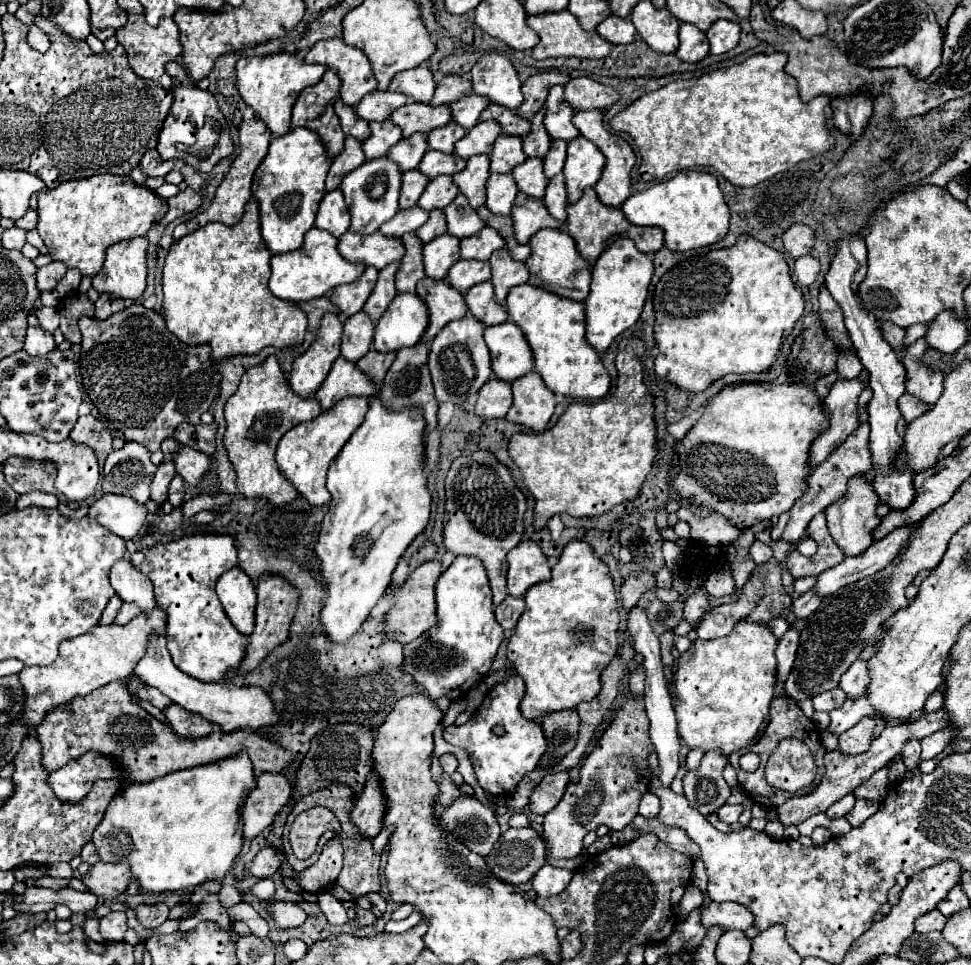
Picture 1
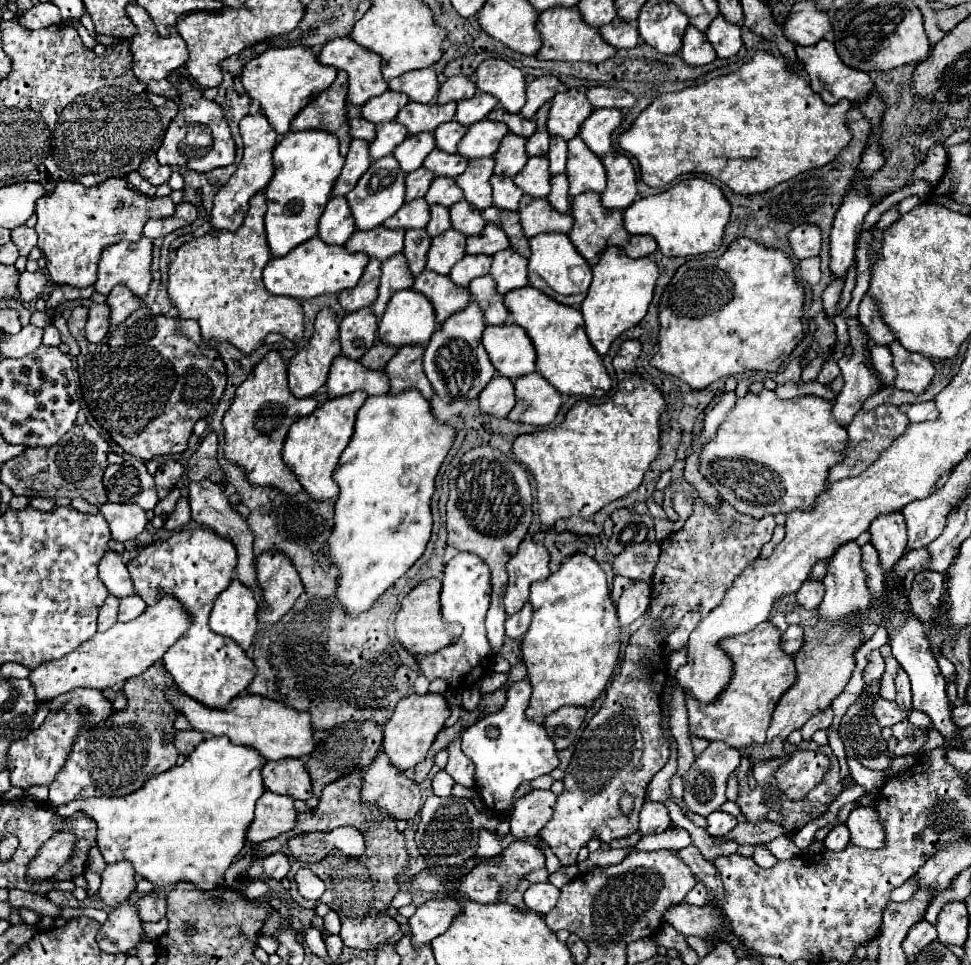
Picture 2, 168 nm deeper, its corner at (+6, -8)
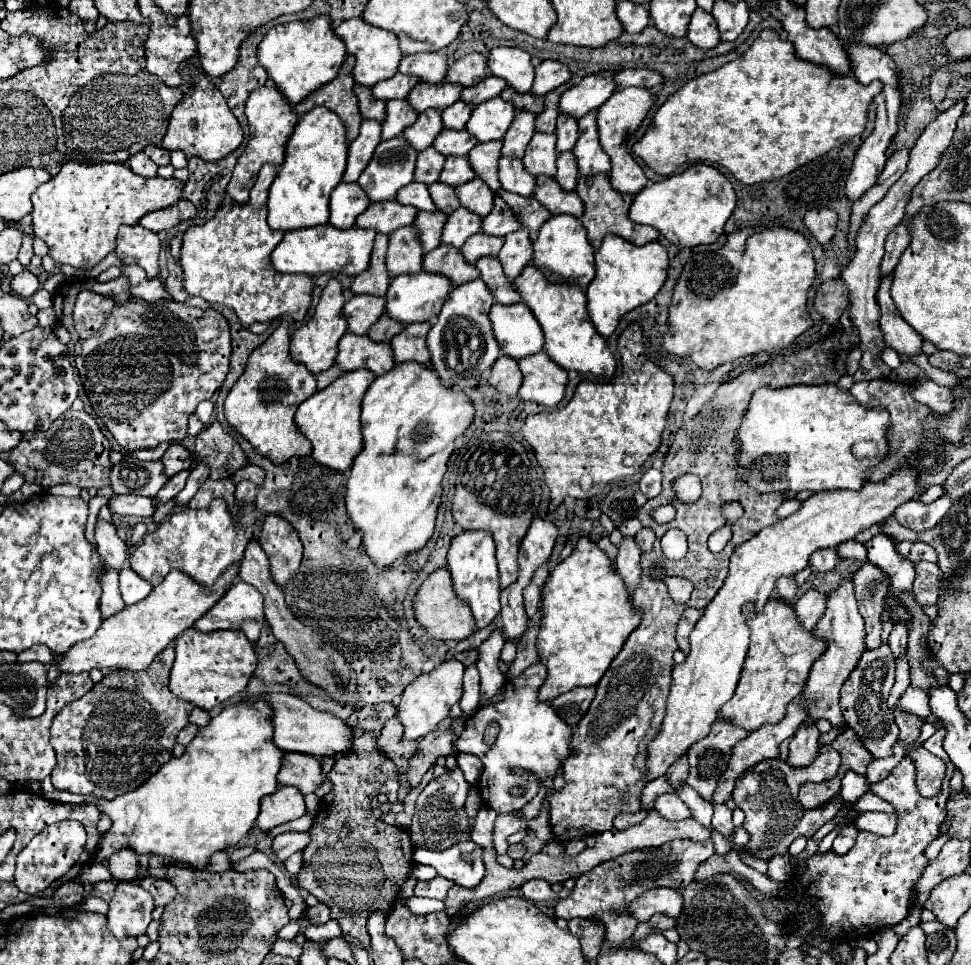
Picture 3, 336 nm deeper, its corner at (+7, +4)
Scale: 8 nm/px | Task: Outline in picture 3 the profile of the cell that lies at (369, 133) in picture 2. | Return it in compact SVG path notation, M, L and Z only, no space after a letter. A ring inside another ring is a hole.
M357 84L353 88L353 92L359 98L359 108L361 108L363 118L371 118L371 120L377 120L377 122L385 120L385 102L383 100L373 100L371 88L365 88L365 86Z

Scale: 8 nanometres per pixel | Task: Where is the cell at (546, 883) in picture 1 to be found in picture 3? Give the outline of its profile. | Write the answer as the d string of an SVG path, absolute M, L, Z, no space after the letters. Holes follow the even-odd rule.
M529 880L521 886L521 892L531 902L547 902L555 898L555 892L551 890L551 884L547 880Z

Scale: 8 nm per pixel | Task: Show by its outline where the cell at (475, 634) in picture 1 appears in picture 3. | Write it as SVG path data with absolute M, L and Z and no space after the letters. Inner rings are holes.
M461 532L451 540L447 564L457 598L471 608L475 618L475 628L477 630L485 628L499 614L499 592L501 592L493 538L487 532Z

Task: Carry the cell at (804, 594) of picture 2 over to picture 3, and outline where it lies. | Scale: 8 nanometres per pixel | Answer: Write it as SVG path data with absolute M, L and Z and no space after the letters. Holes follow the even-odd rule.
M825 548L825 550L817 550L811 558L809 558L809 568L813 574L825 574L829 570L833 570L837 564L837 550L835 548Z

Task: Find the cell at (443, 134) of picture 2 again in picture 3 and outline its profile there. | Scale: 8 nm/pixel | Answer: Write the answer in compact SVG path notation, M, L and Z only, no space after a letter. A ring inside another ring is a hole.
M457 100L455 104L451 104L449 108L443 110L443 114L441 114L443 126L449 128L449 130L463 130L471 112L473 112L471 104L465 104L463 100Z

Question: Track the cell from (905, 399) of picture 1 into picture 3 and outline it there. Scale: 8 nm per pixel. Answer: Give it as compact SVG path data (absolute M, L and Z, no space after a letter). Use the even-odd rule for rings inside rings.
M921 380L921 382L913 384L911 394L917 402L929 406L931 410L935 410L939 414L947 414L949 408L953 408L951 392L939 384L935 384L933 380Z

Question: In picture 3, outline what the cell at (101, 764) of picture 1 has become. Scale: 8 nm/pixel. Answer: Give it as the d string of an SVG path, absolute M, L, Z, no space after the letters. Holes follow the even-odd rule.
M173 646L165 648L165 652L161 652L161 656L157 656L157 660L153 660L153 664L145 670L145 672L109 672L99 684L95 684L83 698L79 698L77 702L69 702L53 720L53 726L51 726L51 746L55 748L57 752L57 766L55 770L51 772L51 782L57 790L67 790L67 792L73 792L73 794L99 794L99 796L105 796L105 798L113 798L117 794L123 794L123 792L131 792L133 788L141 786L153 772L157 772L157 768L161 768L161 764L169 762L171 760L171 750L173 750L173 744L175 744L175 738L177 734L181 732L181 728L185 728L189 724L189 714L193 710L193 704L191 702L185 702L181 700L179 696L175 696L171 690L169 690L169 672L171 672L171 664L173 664Z

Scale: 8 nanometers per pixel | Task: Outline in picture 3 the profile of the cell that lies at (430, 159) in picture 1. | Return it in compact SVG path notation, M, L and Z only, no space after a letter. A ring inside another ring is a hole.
M443 130L435 142L433 148L443 156L467 156L467 152L477 144L477 140L467 130Z

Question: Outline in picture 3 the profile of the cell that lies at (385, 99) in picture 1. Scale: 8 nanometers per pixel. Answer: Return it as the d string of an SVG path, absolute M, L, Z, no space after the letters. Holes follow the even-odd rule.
M395 74L393 78L387 78L371 88L373 98L377 100L395 100L395 98L407 98L411 88L417 84L415 76L405 76L405 74Z

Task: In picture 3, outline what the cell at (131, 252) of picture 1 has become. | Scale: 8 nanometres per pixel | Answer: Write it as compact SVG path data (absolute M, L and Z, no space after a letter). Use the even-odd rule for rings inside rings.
M121 226L117 234L115 254L123 264L137 264L147 272L147 278L159 274L157 258L161 250L161 240L155 232L145 230L143 226Z

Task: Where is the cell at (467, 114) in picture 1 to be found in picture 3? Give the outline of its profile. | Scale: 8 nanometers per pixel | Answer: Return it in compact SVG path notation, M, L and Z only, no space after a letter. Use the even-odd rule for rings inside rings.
M487 76L485 80L481 80L479 84L475 86L469 86L469 88L463 88L461 92L461 100L467 102L467 104L481 104L481 102L487 102L489 98L495 98L501 94L501 90L505 88L505 80L497 78L497 76Z

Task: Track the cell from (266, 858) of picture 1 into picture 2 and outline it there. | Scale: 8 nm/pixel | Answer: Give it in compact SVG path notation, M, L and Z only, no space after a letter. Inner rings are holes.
M274 852L270 856L266 856L262 860L262 866L264 866L264 872L270 876L270 878L276 878L276 880L282 880L286 878L288 870L290 870L290 860L286 854L282 852Z

